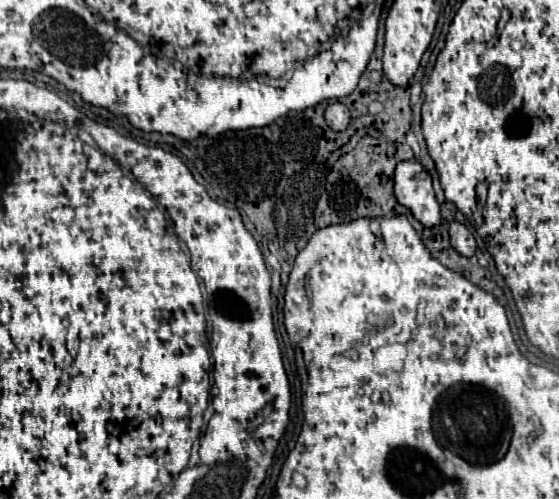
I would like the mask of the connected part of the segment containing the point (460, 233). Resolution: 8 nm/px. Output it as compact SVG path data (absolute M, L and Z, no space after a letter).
M451 222L449 226L449 236L451 236L451 246L461 254L461 256L473 256L477 250L473 234L459 222Z

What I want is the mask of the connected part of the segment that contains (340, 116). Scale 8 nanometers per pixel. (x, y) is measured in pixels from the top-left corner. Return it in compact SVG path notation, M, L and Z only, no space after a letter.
M331 102L325 110L325 120L327 120L329 128L333 128L335 132L341 132L349 126L349 120L351 120L349 108L341 102Z

